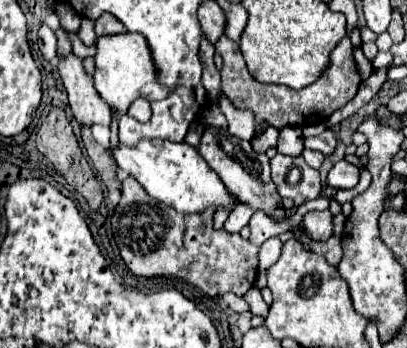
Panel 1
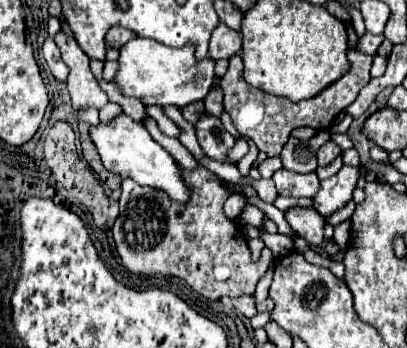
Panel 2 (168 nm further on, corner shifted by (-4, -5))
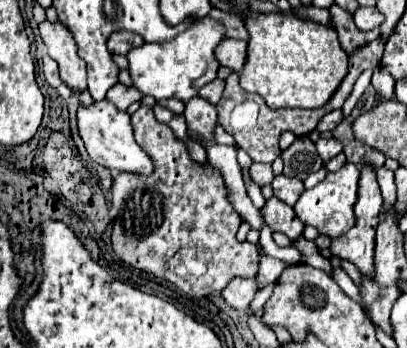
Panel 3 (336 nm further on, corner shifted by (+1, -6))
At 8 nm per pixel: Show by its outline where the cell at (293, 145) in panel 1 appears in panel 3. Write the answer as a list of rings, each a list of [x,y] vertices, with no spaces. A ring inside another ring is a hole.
[[[305,136],[297,138],[283,154],[281,154],[285,168],[283,174],[289,178],[305,180],[311,172],[317,172],[323,166],[323,160],[319,158],[315,144]]]

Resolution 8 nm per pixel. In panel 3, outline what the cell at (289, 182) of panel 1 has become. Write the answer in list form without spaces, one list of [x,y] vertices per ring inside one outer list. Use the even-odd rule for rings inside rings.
[[[283,174],[275,176],[275,180],[271,182],[271,186],[273,186],[275,196],[277,196],[279,200],[283,200],[285,204],[289,204],[289,206],[293,206],[293,204],[299,200],[301,192],[305,190],[301,180],[297,180],[297,178],[287,178],[287,176],[283,176]]]

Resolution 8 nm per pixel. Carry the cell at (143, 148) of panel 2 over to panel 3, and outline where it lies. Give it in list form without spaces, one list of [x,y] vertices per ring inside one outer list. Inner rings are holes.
[[[107,98],[101,102],[93,102],[89,106],[83,106],[77,110],[77,124],[79,124],[79,136],[87,148],[87,154],[97,164],[113,170],[113,172],[135,172],[149,176],[153,172],[151,158],[141,150],[141,146],[133,138],[131,128],[131,116],[123,110],[119,110],[115,104],[111,104]]]

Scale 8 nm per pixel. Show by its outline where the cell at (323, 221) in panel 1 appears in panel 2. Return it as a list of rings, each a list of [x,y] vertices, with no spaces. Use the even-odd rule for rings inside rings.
[[[290,209],[290,211],[286,211],[286,221],[310,245],[314,245],[314,247],[324,245],[326,219],[316,209]]]

